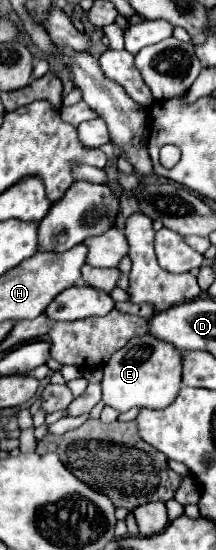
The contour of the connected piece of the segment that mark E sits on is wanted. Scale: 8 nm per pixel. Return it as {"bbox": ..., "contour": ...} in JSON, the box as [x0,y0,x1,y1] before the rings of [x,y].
{"bbox":[102,332,182,412],"contour":[[[150,332],[132,338],[124,348],[112,354],[104,366],[102,400],[106,406],[116,408],[118,412],[128,412],[130,408],[164,408],[176,400],[180,388],[182,352]]]}

